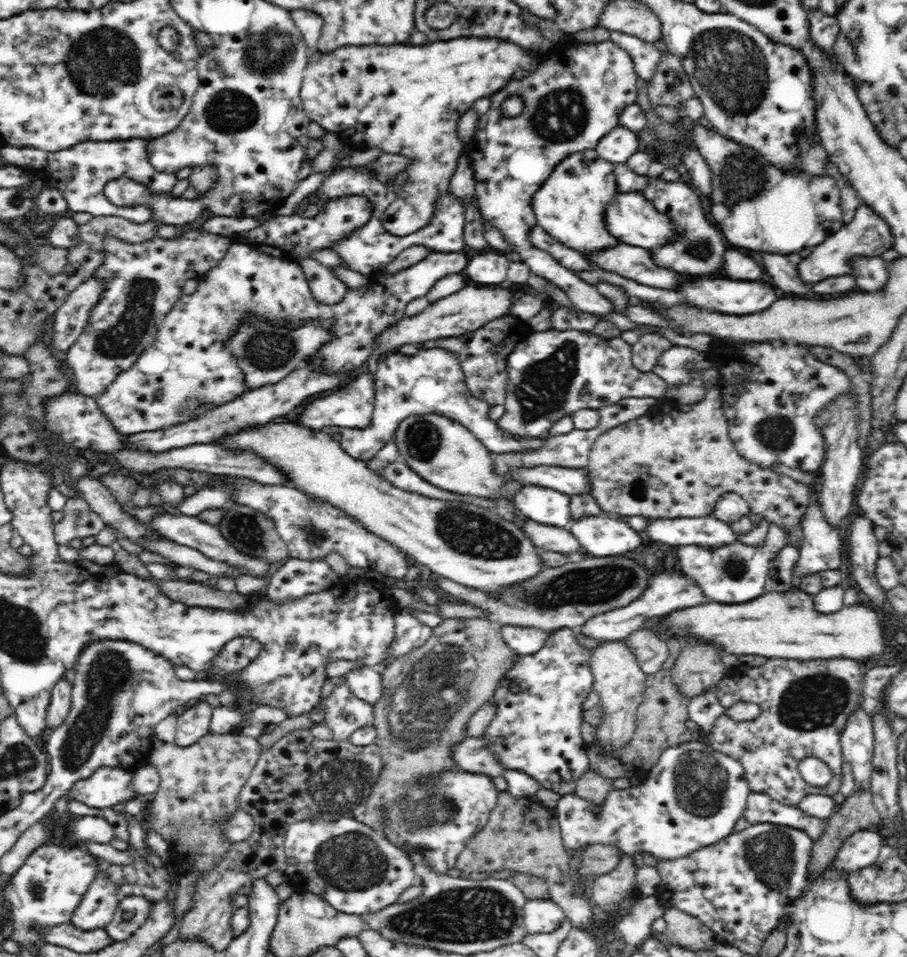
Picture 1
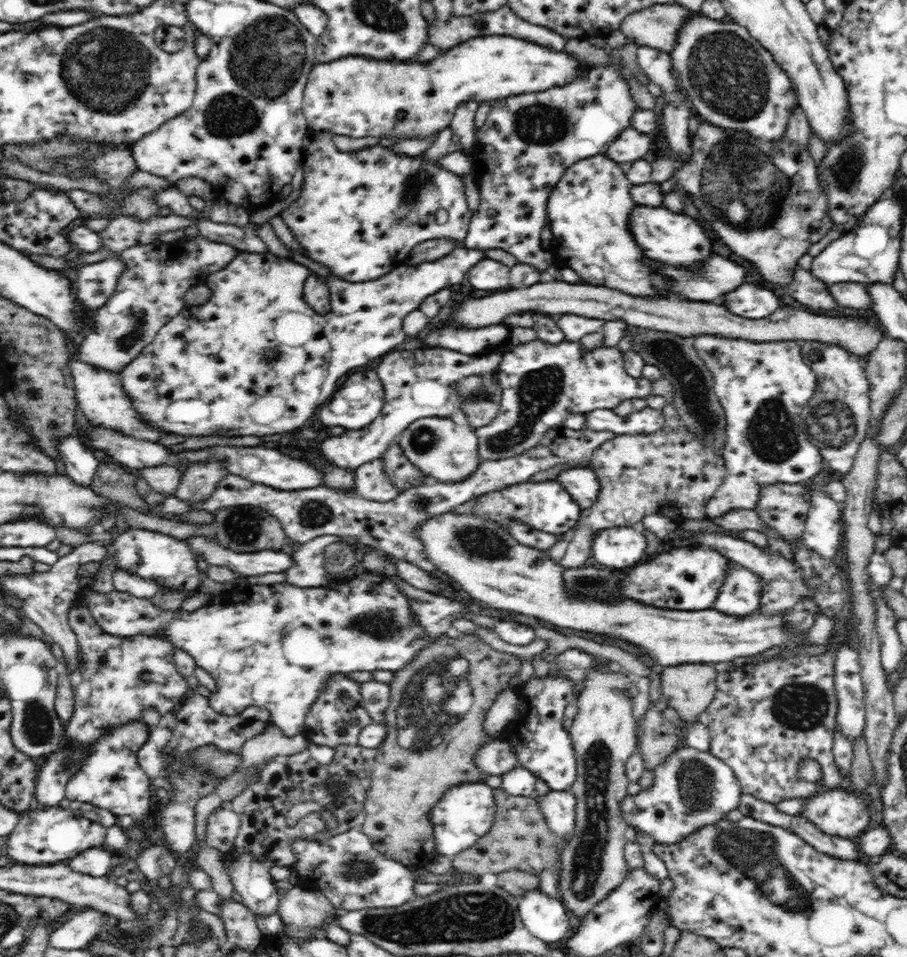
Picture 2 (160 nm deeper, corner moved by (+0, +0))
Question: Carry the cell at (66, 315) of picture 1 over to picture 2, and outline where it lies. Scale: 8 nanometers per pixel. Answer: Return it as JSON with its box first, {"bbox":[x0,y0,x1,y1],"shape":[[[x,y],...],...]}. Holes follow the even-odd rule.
{"bbox":[74,257,124,314],"shape":[[[119,257],[78,267],[74,280],[75,294],[86,312],[93,314],[100,306],[104,306],[123,272],[124,262]]]}

